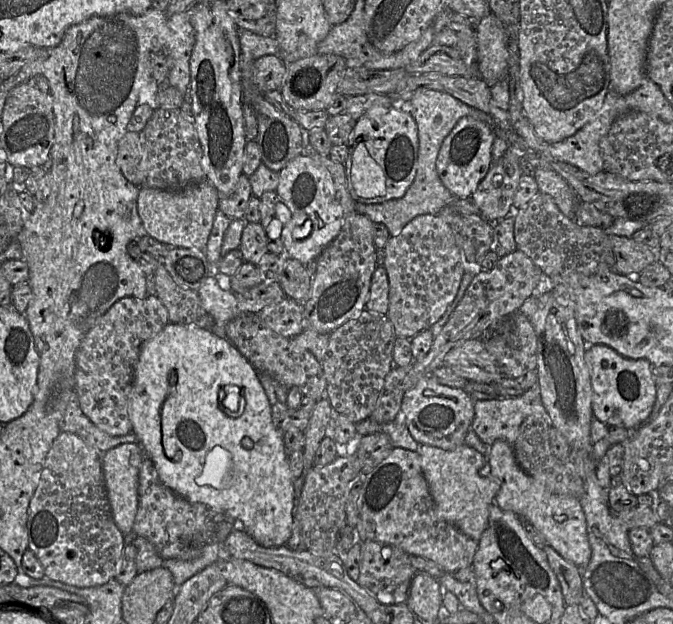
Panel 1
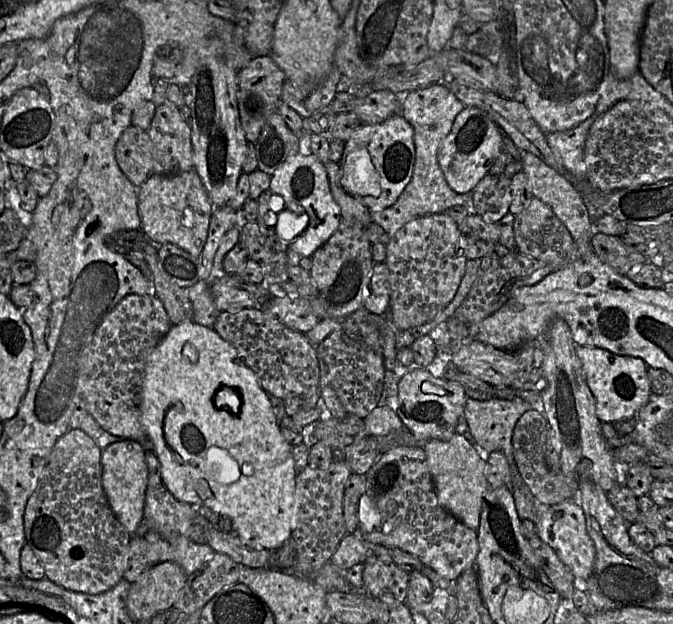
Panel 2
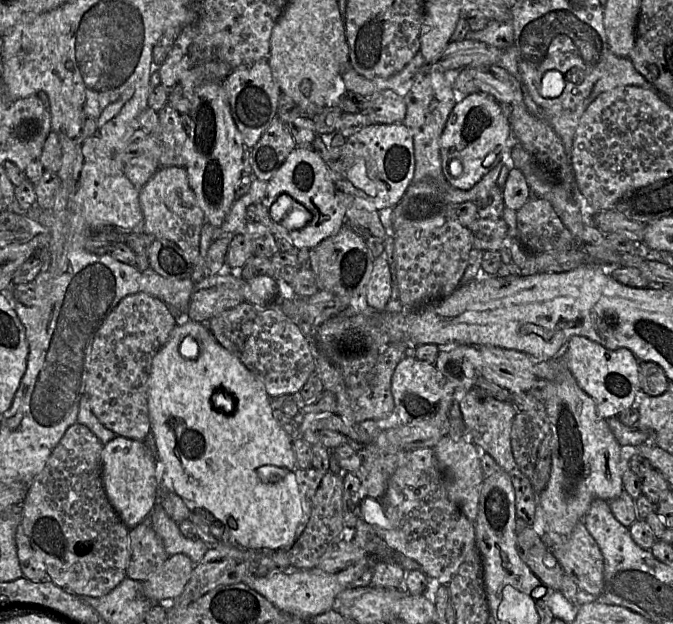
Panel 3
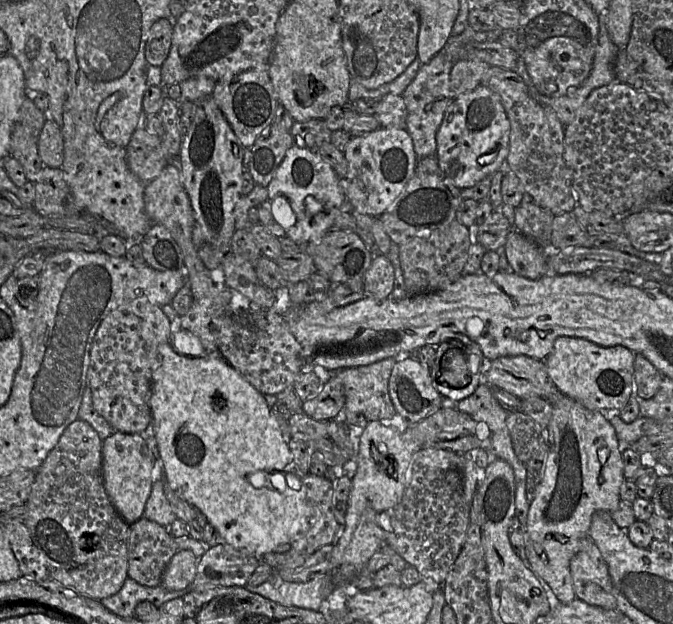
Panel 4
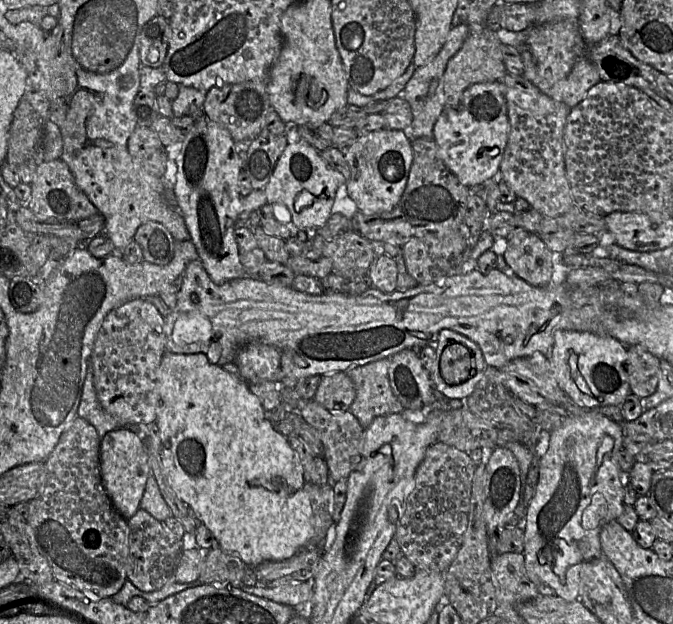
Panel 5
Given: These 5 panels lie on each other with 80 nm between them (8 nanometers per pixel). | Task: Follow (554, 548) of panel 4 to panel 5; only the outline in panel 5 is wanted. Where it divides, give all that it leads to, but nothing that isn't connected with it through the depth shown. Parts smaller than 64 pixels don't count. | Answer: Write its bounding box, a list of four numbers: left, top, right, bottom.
[524,415,624,601]

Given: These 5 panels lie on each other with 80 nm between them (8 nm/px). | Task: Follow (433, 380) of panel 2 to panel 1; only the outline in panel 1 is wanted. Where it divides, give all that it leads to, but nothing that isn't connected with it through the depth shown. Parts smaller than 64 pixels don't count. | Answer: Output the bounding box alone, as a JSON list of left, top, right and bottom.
[403,377,474,450]

